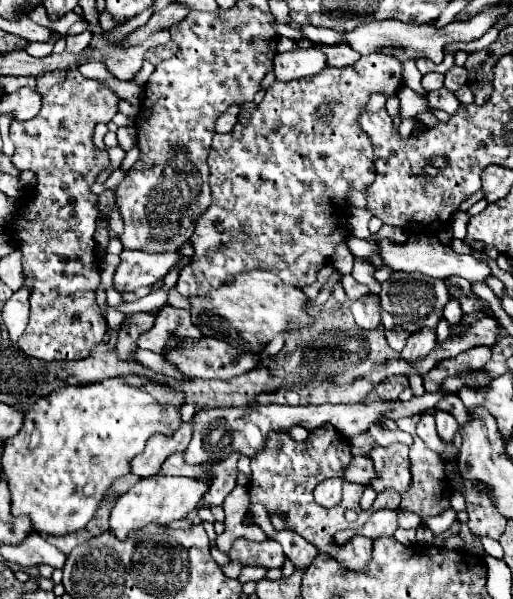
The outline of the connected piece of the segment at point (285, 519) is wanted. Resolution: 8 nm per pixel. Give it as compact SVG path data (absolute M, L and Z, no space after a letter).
M323 424L311 430L307 440L303 442L293 440L289 432L271 432L263 452L251 458L251 480L249 480L251 502L253 504L259 502L267 508L267 514L275 530L281 530L281 528L295 530L301 538L313 544L319 554L331 554L333 546L329 546L329 542L333 534L347 528L345 512L347 510L361 512L359 500L363 494L363 486L345 480L343 502L337 508L329 508L329 510L321 508L313 500L313 488L323 478L343 476L351 460L353 460L353 454L351 454L349 442L337 432L333 424Z

